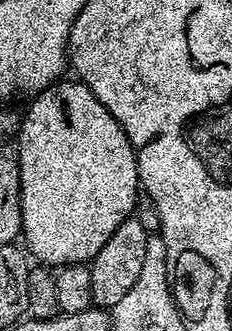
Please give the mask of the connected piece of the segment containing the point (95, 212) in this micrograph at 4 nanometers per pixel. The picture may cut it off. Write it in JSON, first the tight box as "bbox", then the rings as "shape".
{"bbox":[16,78,140,266],"shape":[[[74,78],[66,79],[59,79],[37,93],[31,99],[34,101],[30,109],[21,113],[16,129],[18,202],[22,207],[20,236],[23,241],[26,239],[29,255],[42,266],[65,266],[93,260],[116,228],[132,216],[140,200],[138,163],[124,130],[116,118],[104,110],[100,98],[96,98],[86,84]]]}

